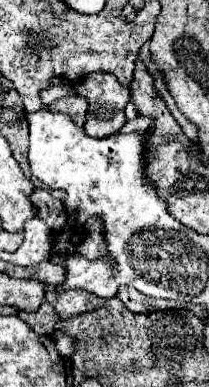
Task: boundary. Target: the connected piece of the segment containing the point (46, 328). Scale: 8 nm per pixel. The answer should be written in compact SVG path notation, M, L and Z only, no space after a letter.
M43 301L37 313L17 313L17 317L21 317L35 333L39 335L53 335L55 333L55 325L59 321L53 305L49 301Z

